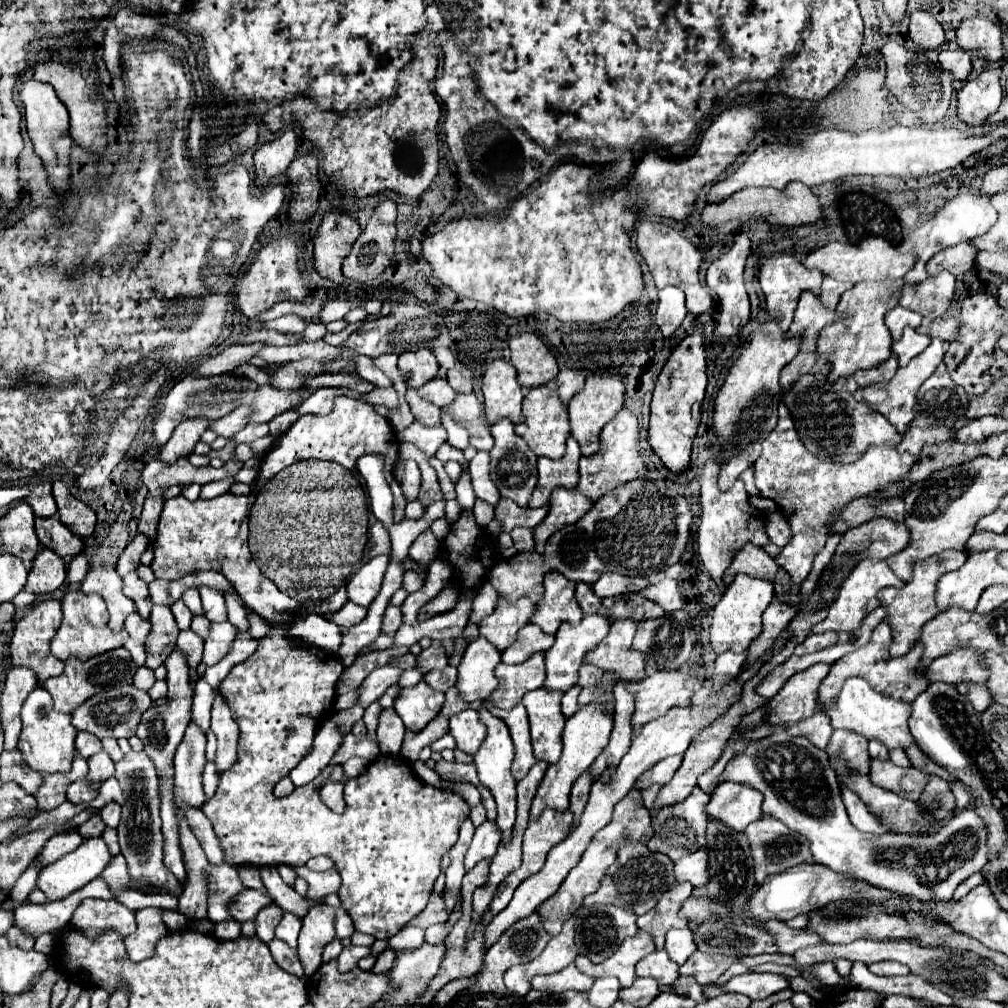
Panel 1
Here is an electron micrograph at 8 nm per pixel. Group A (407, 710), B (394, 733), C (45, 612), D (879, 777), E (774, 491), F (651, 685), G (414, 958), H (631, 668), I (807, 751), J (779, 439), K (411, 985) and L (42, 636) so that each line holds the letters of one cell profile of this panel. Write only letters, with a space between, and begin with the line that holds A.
A
B
C L
D
E J
F
G K
H
I

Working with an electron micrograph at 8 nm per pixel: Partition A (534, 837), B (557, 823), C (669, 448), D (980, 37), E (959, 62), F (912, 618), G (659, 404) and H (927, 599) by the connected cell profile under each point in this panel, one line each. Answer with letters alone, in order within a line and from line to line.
A B
C G
D
E
F H

